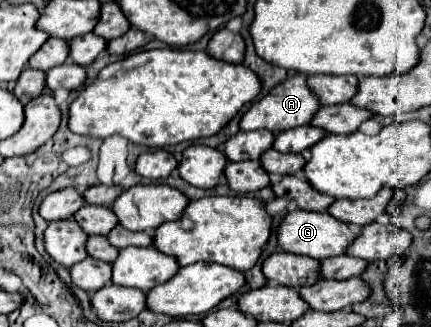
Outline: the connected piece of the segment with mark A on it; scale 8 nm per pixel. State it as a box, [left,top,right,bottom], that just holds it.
[240,74,320,134]

